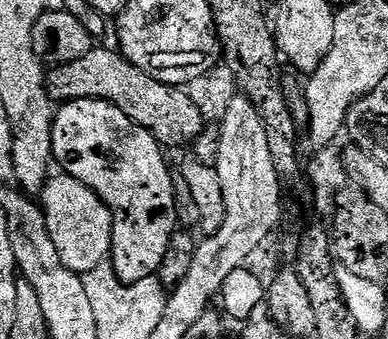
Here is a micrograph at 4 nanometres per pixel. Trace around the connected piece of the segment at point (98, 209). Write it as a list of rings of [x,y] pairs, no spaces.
[[[66,173],[50,177],[41,193],[41,207],[47,220],[51,240],[58,249],[63,264],[79,275],[91,272],[91,268],[110,257],[113,249],[113,217],[103,200],[87,184]]]

